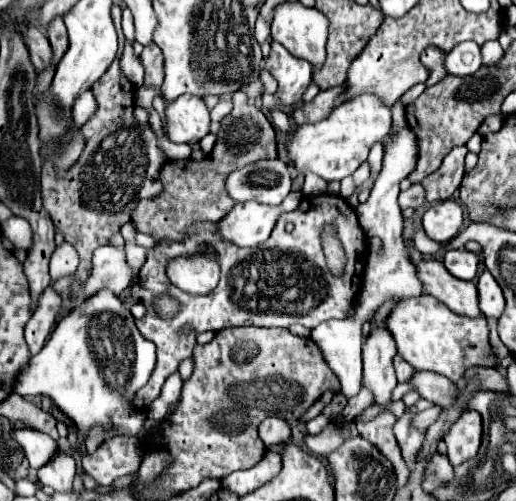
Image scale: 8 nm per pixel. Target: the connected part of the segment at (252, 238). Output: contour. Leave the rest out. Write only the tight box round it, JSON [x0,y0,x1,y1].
[219,191,301,247]

